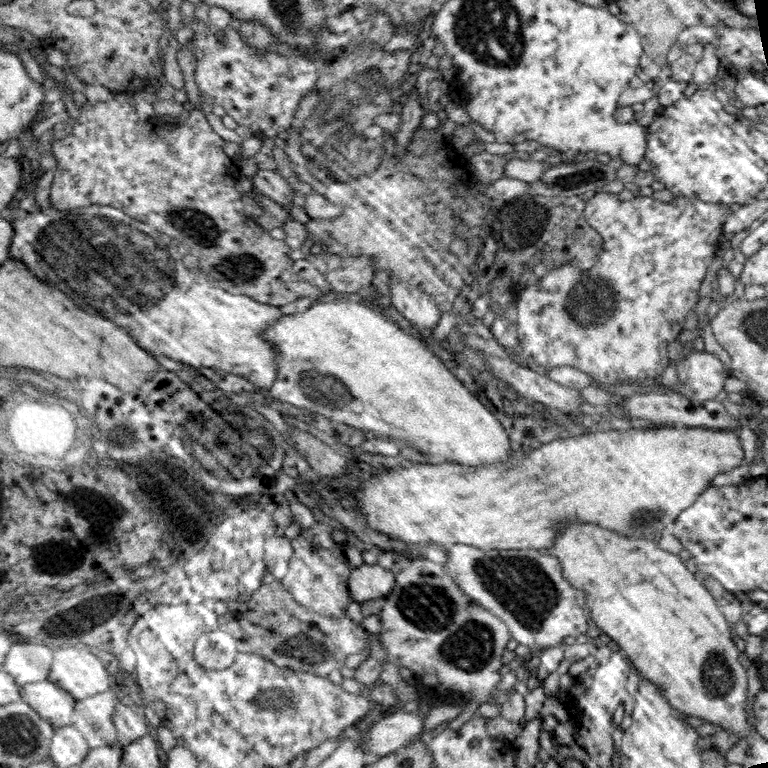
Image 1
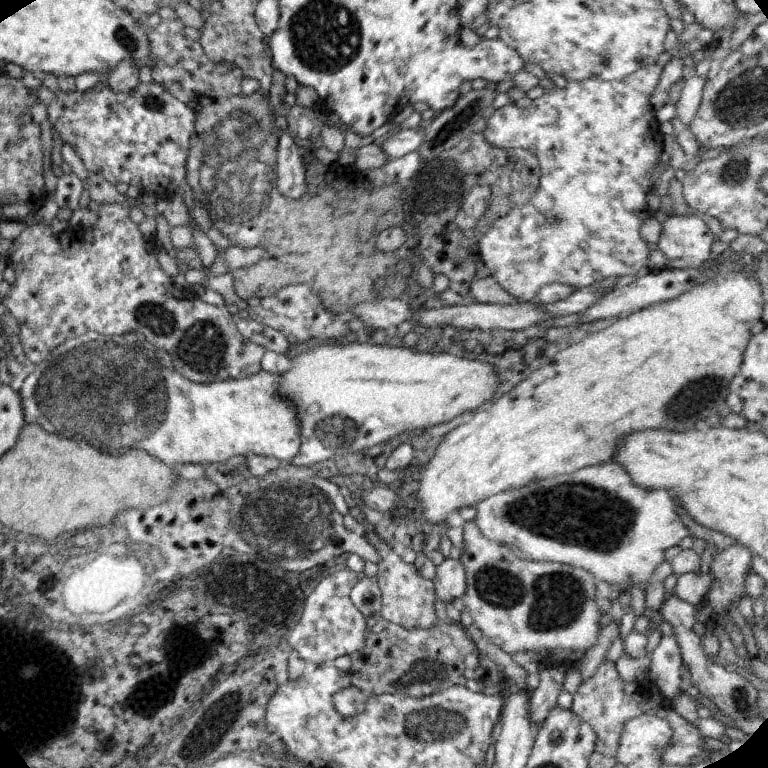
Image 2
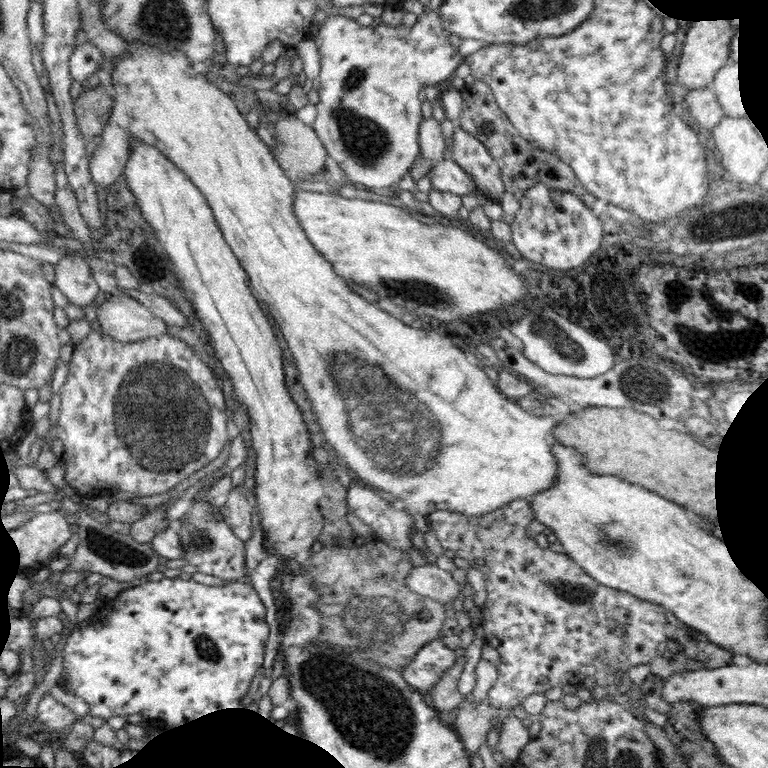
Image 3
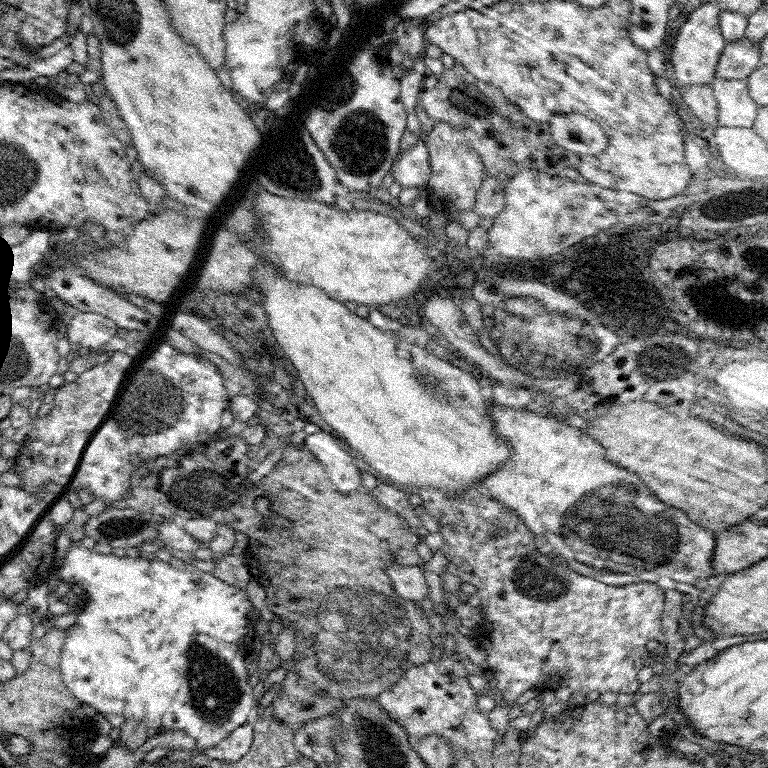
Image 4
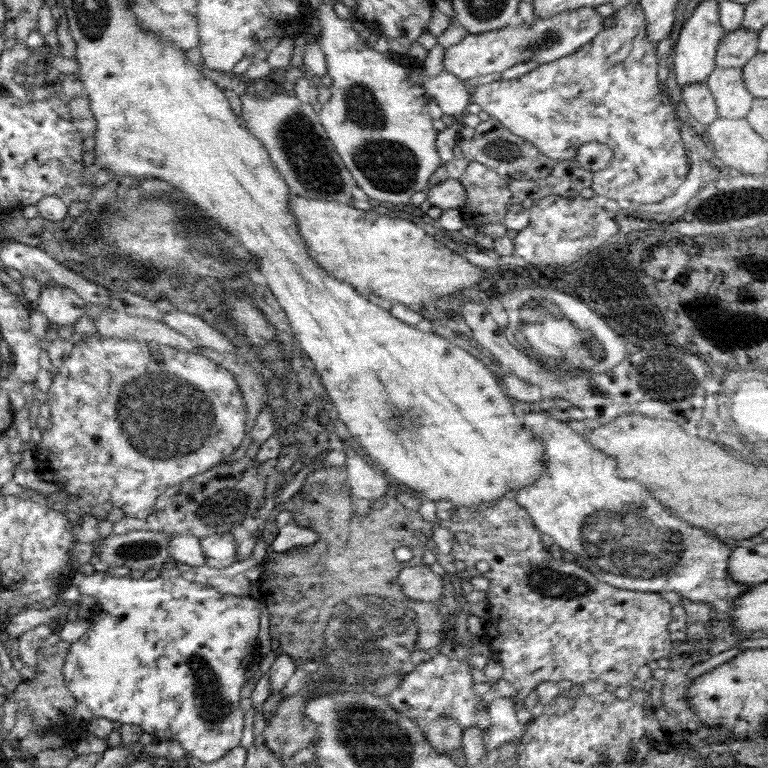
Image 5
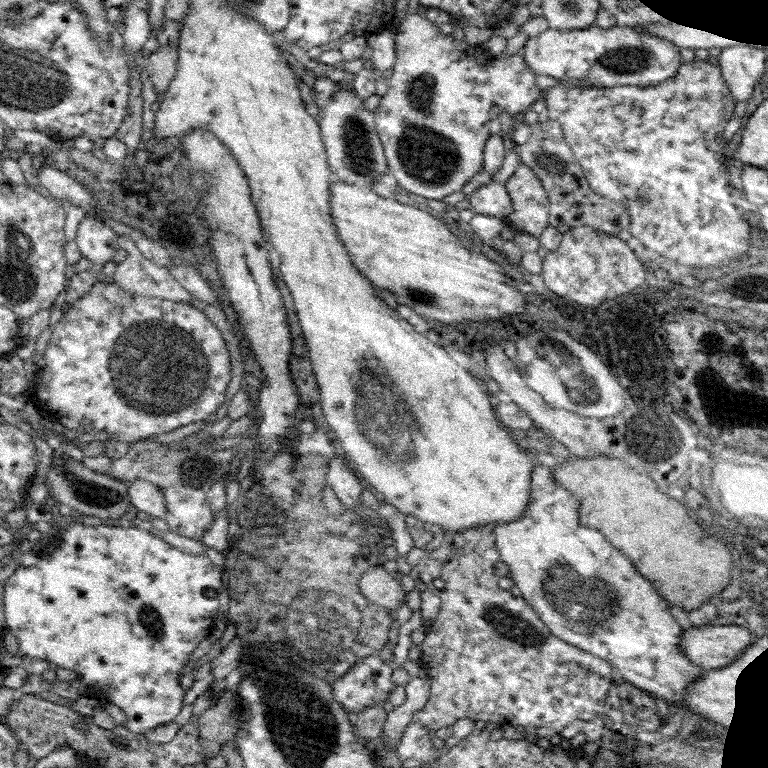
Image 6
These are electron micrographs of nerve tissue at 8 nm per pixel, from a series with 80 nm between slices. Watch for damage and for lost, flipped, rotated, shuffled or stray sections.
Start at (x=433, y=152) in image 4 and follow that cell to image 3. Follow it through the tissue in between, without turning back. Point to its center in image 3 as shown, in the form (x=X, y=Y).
(x=469, y=153)

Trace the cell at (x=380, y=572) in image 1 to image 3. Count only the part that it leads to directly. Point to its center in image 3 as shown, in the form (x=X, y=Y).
(x=450, y=177)

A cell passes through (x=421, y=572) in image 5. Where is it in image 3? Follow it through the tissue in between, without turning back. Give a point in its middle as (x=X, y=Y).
(x=430, y=582)

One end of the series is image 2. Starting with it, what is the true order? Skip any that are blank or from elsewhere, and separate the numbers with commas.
2, 1, 4, 5, 6, 3

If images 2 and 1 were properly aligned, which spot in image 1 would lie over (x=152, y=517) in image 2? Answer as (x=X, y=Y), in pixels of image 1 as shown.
(x=109, y=388)

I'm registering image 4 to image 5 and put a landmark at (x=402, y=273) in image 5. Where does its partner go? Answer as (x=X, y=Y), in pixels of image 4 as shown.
(x=377, y=274)

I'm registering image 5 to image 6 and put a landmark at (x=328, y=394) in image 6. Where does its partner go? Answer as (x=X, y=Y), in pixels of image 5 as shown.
(x=341, y=408)

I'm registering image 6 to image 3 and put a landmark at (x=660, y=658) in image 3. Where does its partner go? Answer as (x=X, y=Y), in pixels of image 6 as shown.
(x=596, y=713)

